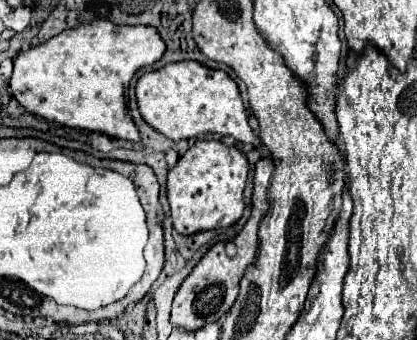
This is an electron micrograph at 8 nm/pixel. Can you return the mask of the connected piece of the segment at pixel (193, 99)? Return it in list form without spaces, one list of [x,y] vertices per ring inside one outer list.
[[[195,60],[167,64],[159,70],[145,72],[135,84],[135,94],[143,120],[175,142],[181,138],[195,138],[203,132],[229,134],[237,142],[245,144],[253,144],[257,140],[247,122],[237,84],[225,72],[211,70]]]

